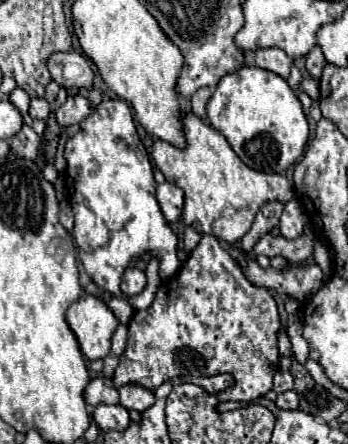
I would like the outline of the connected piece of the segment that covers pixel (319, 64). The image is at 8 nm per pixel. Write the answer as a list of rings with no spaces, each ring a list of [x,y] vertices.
[[[315,45],[315,47],[309,51],[309,55],[307,55],[307,63],[305,63],[309,75],[315,77],[315,79],[319,79],[321,73],[323,73],[323,67],[325,67],[325,65],[327,65],[327,61],[325,61],[325,57],[323,57],[323,51],[321,51],[319,45]]]

